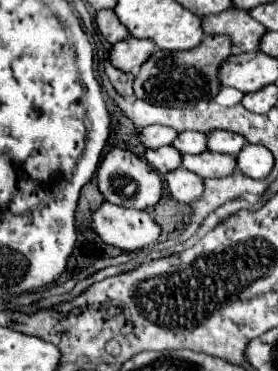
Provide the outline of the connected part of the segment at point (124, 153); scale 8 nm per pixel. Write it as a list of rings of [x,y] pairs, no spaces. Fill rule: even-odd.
[[[112,148],[104,156],[102,164],[98,166],[96,180],[98,180],[100,192],[108,202],[126,206],[126,208],[138,208],[138,210],[156,206],[162,198],[162,188],[164,188],[162,176],[150,164],[146,164],[146,160],[136,156],[132,150],[124,150],[124,148]]]

